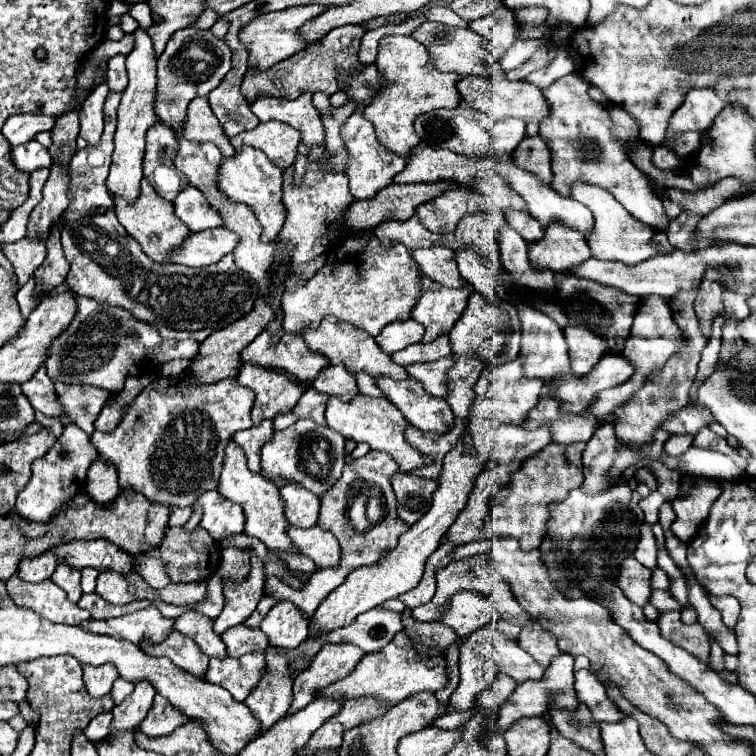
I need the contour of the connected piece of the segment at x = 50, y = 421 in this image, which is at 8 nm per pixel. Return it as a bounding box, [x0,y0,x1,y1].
[35,412,64,439]

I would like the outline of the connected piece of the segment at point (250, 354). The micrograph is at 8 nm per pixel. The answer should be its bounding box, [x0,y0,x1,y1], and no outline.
[243,332,329,382]

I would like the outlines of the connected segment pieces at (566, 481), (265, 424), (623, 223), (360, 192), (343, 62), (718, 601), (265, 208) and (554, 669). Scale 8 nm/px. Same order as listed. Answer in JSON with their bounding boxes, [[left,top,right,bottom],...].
[[485,442,585,550],[231,420,273,472],[571,182,673,264],[341,112,405,200],[241,26,365,104],[709,594,741,630],[217,146,287,242],[497,654,577,732]]

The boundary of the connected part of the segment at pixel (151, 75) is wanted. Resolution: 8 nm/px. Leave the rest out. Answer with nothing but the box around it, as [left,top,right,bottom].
[105,28,157,204]

